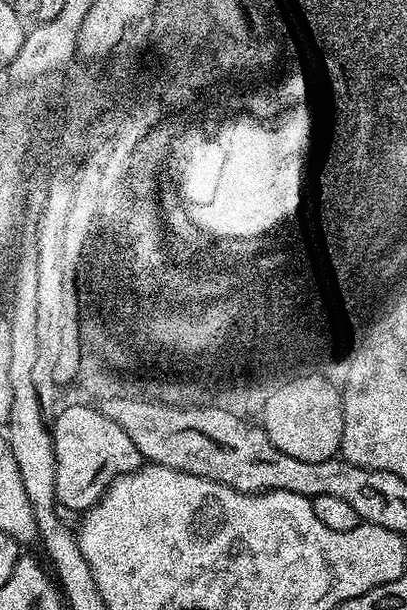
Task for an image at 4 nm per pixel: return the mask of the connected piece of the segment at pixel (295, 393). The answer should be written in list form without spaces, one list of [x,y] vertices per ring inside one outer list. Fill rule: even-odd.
[[[310,374],[275,387],[264,399],[262,427],[278,449],[304,461],[337,457],[344,427],[342,394],[327,377]]]

